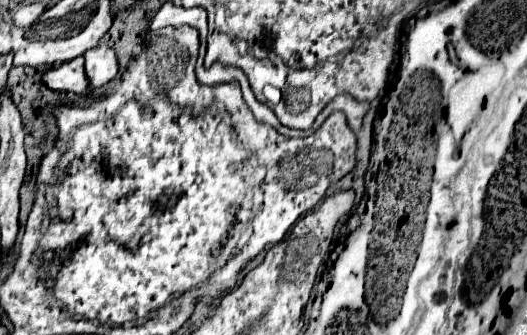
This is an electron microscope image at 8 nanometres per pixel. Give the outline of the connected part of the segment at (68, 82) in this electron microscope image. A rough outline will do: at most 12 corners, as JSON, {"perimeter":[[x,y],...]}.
{"perimeter":[[83,57],[47,69],[43,85],[53,91],[89,93]]}

